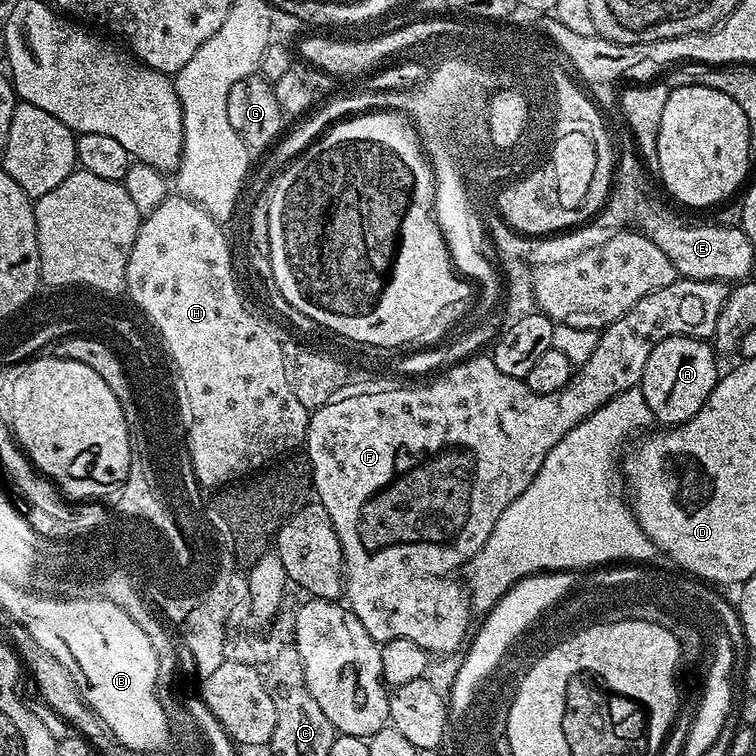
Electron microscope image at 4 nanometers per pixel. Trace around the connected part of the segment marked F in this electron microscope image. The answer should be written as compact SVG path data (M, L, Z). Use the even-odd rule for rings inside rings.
M678 278L674 282L670 282L670 286L662 286L662 290L654 290L654 294L646 294L646 298L642 298L638 302L634 302L634 306L626 314L622 314L622 318L618 318L618 322L609 324L607 328L600 332L598 338L598 346L594 348L594 354L590 354L590 358L582 365L579 365L578 370L573 371L572 380L563 388L561 392L554 394L534 394L528 389L523 379L519 376L511 376L510 374L502 374L498 370L495 359L491 355L476 354L471 359L461 361L459 364L454 364L452 367L446 367L435 378L429 379L429 384L420 384L417 388L406 388L407 386L399 386L396 389L388 390L386 393L380 394L345 394L337 399L330 401L328 404L317 408L308 418L308 462L312 470L312 486L314 496L318 503L326 510L326 514L330 514L330 522L334 526L334 530L338 534L338 542L342 546L342 554L344 555L344 591L347 607L351 608L353 614L358 618L358 622L362 622L362 626L366 626L366 634L370 634L370 638L374 638L377 644L385 644L388 640L394 638L410 638L410 642L418 642L418 646L422 646L429 654L436 652L456 652L465 647L466 641L469 639L470 630L468 627L472 624L474 613L470 603L470 597L466 591L465 585L459 579L451 580L452 572L459 573L461 569L471 562L474 554L478 554L478 550L482 550L482 546L486 542L486 538L490 538L490 534L494 530L494 522L498 522L498 518L502 518L502 510L506 510L506 506L510 506L510 502L514 502L514 498L518 498L518 494L522 494L522 490L526 490L526 486L530 486L530 482L534 482L534 478L538 474L538 470L542 470L542 462L546 462L546 454L550 454L550 450L554 450L554 446L558 446L558 442L562 442L562 438L566 438L566 434L570 434L570 430L574 430L574 426L578 426L578 422L585 420L590 414L594 414L594 410L598 410L608 400L613 400L618 394L623 392L633 391L639 385L642 378L642 370L646 370L646 358L650 358L650 350L654 350L654 346L658 342L662 342L671 336L693 336L699 340L711 341L716 335L716 327L718 326L718 314L722 314L722 306L726 306L726 298L730 291L729 285L723 280L685 280Z

